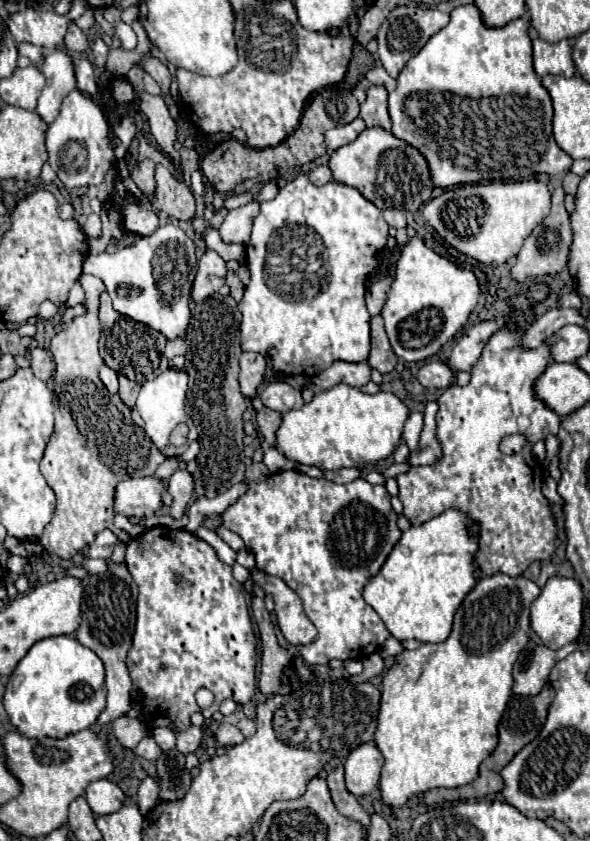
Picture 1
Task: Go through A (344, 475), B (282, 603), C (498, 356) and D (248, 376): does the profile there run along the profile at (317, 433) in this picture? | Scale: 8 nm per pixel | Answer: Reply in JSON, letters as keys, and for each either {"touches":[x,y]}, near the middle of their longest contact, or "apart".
{"A":{"touches":[344,467]},"B":"apart","C":"apart","D":"apart"}

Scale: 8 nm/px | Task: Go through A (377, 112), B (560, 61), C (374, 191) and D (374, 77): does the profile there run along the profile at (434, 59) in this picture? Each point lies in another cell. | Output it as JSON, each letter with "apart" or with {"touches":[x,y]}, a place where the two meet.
{"A":{"touches":[388,112]},"B":{"touches":[532,61]},"C":{"touches":[416,151]},"D":{"touches":[395,85]}}

